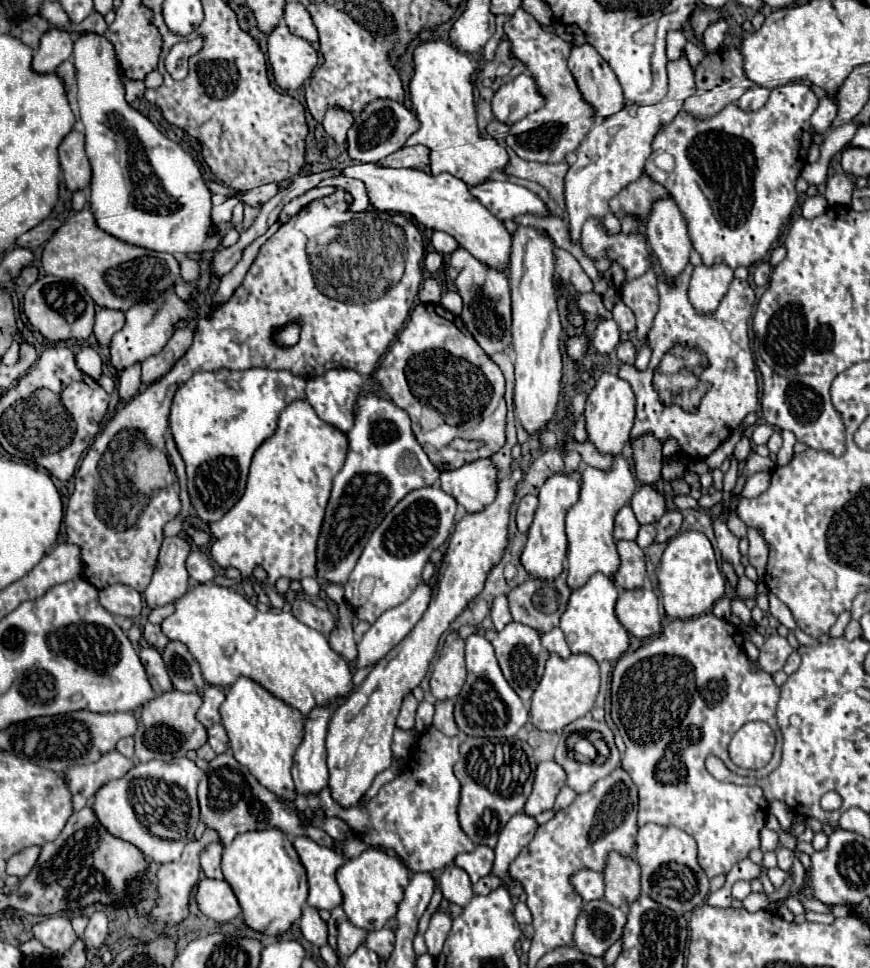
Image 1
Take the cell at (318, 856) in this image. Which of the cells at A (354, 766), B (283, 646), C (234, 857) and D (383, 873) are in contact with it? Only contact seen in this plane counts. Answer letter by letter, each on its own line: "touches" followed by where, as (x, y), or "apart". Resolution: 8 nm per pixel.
A: apart
B: apart
C: touches (304, 867)
D: touches (337, 881)

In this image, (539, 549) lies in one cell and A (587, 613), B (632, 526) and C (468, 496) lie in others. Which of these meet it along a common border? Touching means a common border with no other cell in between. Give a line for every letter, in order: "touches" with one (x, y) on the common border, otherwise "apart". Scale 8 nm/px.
A: apart
B: apart
C: apart

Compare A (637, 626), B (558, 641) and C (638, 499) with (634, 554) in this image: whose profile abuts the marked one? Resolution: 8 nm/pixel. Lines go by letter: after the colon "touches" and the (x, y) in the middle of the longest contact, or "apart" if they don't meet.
A: touches (633, 588)
B: apart
C: apart

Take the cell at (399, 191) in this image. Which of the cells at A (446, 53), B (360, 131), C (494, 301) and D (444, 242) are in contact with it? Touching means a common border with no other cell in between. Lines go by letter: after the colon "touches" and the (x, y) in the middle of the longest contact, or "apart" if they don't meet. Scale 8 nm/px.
A: touches (453, 176)
B: touches (369, 162)
C: touches (481, 260)
D: touches (447, 234)

